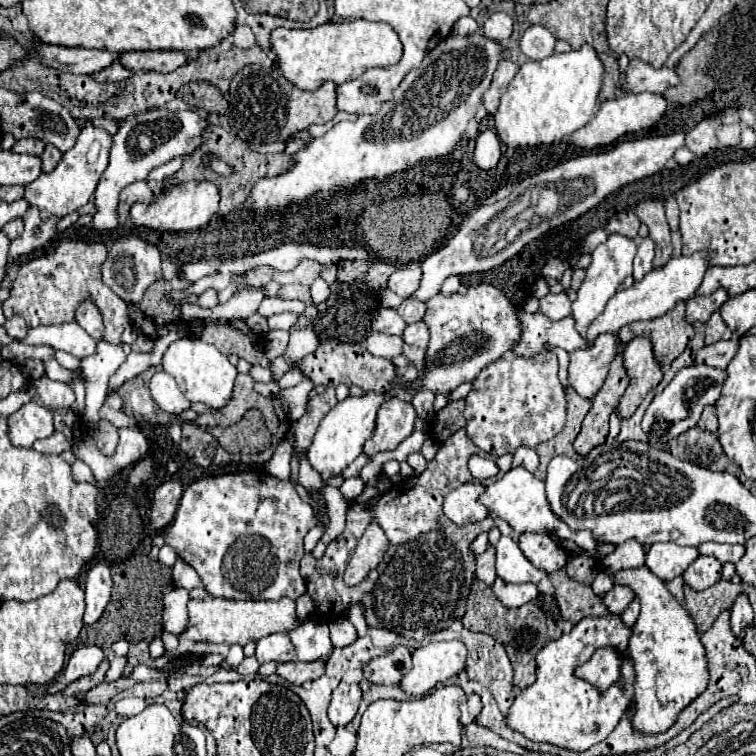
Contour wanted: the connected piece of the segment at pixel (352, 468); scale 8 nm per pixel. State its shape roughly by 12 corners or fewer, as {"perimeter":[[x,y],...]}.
{"perimeter":[[361,454],[353,464],[341,472],[343,478],[357,476],[369,460]]}

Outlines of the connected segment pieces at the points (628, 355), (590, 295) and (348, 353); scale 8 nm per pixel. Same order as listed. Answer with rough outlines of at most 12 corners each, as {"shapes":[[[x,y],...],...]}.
{"shapes":[[[647,336],[627,342],[623,358],[631,384],[619,402],[629,418],[661,382],[663,370]],[[611,234],[595,248],[571,316],[589,324],[631,274],[637,244]],[[325,340],[297,366],[313,384],[383,392],[397,382],[387,358]]]}

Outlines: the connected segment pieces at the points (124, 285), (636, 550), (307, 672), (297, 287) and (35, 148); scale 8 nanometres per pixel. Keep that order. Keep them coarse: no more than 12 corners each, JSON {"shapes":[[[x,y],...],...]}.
{"shapes":[[[137,236],[113,242],[103,284],[139,302],[161,278],[159,248]],[[623,542],[597,568],[613,574],[621,568],[643,566],[639,542]],[[325,662],[277,664],[277,674],[291,684],[323,676]],[[285,284],[279,288],[277,298],[309,302],[307,286]],[[37,138],[17,140],[13,152],[43,156],[45,144]]]}

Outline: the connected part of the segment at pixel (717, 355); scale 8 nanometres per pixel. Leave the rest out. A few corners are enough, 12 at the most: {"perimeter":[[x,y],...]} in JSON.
{"perimeter":[[737,338],[703,346],[695,364],[725,370],[737,350]]}

